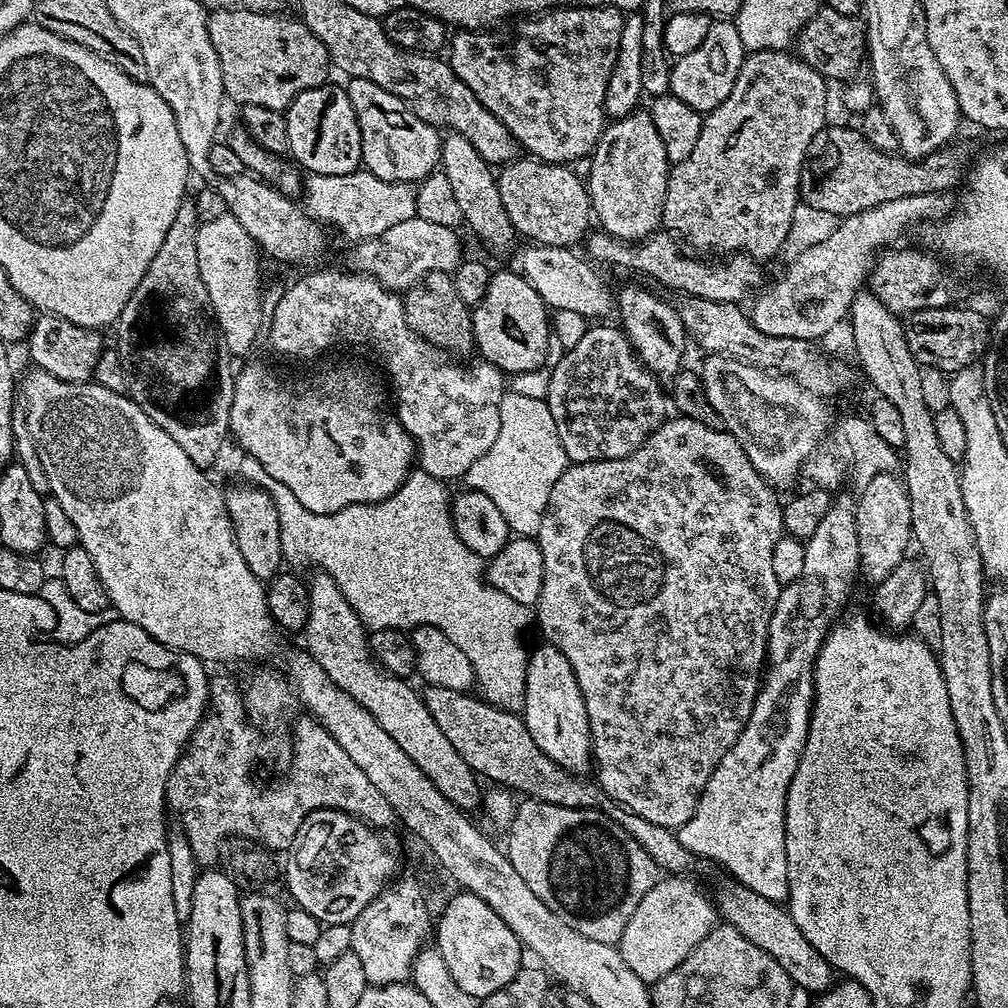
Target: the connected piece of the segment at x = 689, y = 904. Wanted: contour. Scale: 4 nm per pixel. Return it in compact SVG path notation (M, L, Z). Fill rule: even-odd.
M668 874L657 879L646 898L638 902L638 910L630 914L626 930L622 930L618 945L622 958L626 958L626 966L649 986L670 974L670 970L684 961L690 950L694 950L718 923L713 897L708 897L690 877L688 874Z

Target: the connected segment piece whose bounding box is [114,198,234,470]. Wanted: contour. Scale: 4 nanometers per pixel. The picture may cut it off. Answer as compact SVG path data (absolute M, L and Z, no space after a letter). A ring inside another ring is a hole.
M185 198L178 206L178 214L174 214L170 230L166 230L166 238L162 238L158 254L154 254L150 266L146 266L142 282L134 286L130 302L126 302L120 319L114 325L114 348L120 353L122 370L126 370L128 375L127 395L154 423L162 426L162 430L166 430L166 434L170 434L170 438L182 446L182 450L186 450L194 466L208 470L220 452L220 443L230 436L228 423L234 360L228 355L228 347L224 345L220 329L214 323L210 294L206 294L206 282L202 282L202 270L198 270L199 229L196 201Z

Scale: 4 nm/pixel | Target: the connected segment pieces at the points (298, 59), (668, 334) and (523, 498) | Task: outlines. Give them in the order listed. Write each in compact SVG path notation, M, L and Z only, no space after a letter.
M218 8L208 12L210 42L218 50L218 62L222 62L222 86L224 95L237 106L253 104L266 106L275 112L284 112L306 90L329 83L328 68L333 67L326 46L306 27L303 20L280 16L276 12L255 12L241 8Z
M628 284L618 292L618 312L620 308L619 327L636 356L646 365L661 382L671 382L674 374L682 367L680 359L684 356L684 347L689 347L690 337L684 330L680 313L672 308L660 296L655 296L648 288L639 288L636 284Z
M505 391L500 403L500 425L498 436L494 438L494 444L474 466L470 466L466 477L467 487L474 492L486 494L502 518L506 518L509 529L517 536L539 537L540 527L544 511L550 498L550 490L554 490L554 482L562 478L562 474L568 469L570 461L566 450L562 450L562 438L558 438L558 426L554 426L554 414L550 414L550 406L547 399L536 396L527 396L524 392Z

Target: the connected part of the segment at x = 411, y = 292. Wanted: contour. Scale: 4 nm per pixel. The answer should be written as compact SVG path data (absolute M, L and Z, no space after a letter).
M428 272L402 296L406 322L414 334L427 340L433 347L457 357L473 351L476 339L472 333L472 308L454 290L452 276L446 272Z

